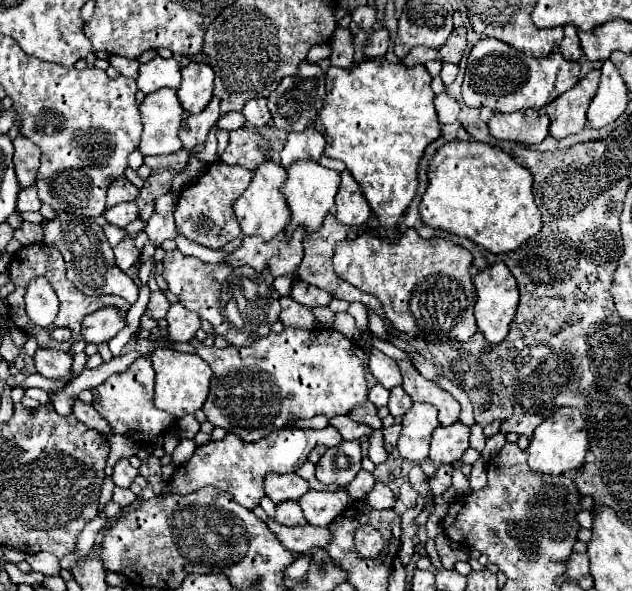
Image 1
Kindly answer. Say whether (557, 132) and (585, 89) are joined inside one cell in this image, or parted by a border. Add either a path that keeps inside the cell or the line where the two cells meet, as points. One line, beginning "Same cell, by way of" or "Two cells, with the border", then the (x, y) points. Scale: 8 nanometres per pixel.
Same cell, by way of (563, 105)

